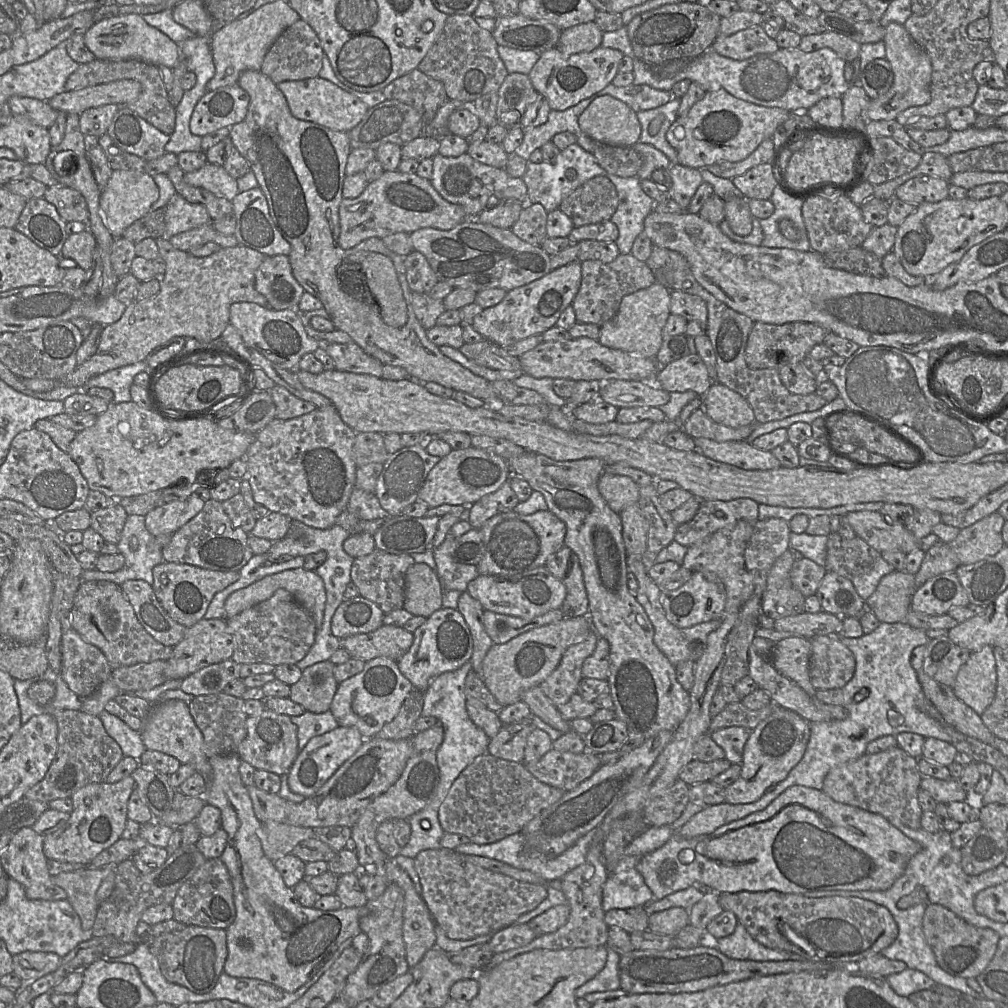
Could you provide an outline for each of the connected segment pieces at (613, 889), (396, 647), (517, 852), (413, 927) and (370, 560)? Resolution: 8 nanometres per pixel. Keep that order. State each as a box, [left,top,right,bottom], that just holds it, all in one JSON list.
[[603,855,653,912],[341,624,414,662],[454,829,595,883],[386,858,435,968],[351,549,415,613]]

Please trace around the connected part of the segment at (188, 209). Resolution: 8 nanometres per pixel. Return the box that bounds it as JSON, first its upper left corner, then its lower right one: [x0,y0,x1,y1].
[165,193,211,238]

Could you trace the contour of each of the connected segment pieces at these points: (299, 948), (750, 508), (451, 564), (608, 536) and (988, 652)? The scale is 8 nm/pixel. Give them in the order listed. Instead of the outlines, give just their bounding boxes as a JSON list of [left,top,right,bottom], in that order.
[[203,753,366,992],[674,498,758,548],[433,519,479,591],[509,451,689,739],[952,645,996,715]]

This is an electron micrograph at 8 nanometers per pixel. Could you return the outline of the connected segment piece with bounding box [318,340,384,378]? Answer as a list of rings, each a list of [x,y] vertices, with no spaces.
[[[321,340],[319,347],[333,359],[335,369],[338,371],[352,372],[356,374],[368,374],[381,378],[383,364],[376,358],[368,355],[355,342],[341,344]]]

